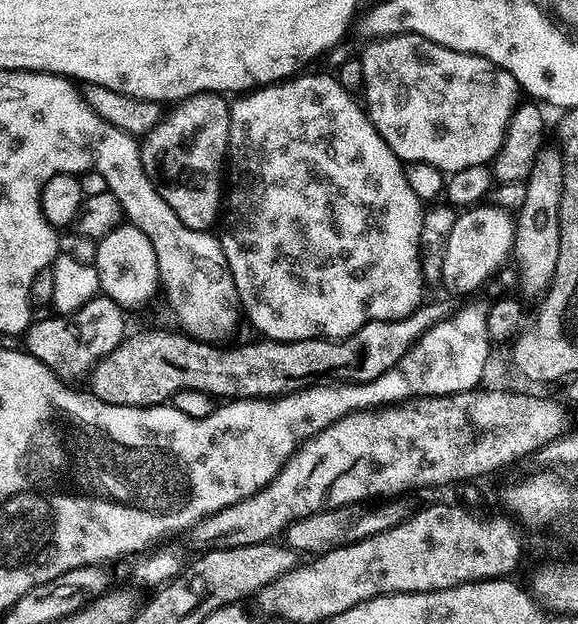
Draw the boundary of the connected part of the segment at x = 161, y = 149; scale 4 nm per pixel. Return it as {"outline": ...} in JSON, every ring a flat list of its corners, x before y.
{"outline":[[200,93,177,102,169,114,165,114,155,127,145,134,140,143,140,158,148,177,161,190,162,199,166,200,178,219,191,230,211,230,222,209,224,197,224,172,228,153,231,106,229,100,217,93]]}

